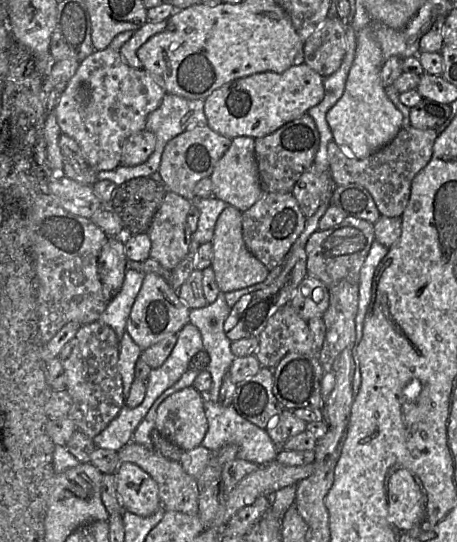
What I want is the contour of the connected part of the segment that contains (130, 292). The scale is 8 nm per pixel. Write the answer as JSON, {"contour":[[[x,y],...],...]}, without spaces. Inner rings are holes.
{"contour":[[[126,268],[121,290],[110,300],[107,308],[99,317],[98,321],[110,326],[119,340],[126,331],[127,319],[142,287],[144,275],[141,271]]]}

